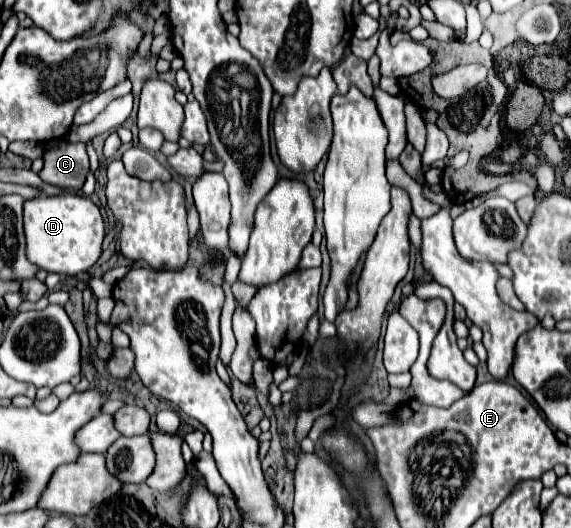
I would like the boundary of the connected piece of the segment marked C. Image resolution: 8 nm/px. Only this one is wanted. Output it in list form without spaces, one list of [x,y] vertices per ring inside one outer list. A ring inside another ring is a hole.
[[[54,142],[50,150],[44,154],[44,168],[40,178],[46,184],[54,184],[58,188],[82,190],[86,174],[90,172],[90,162],[86,154],[86,146],[82,142]]]

